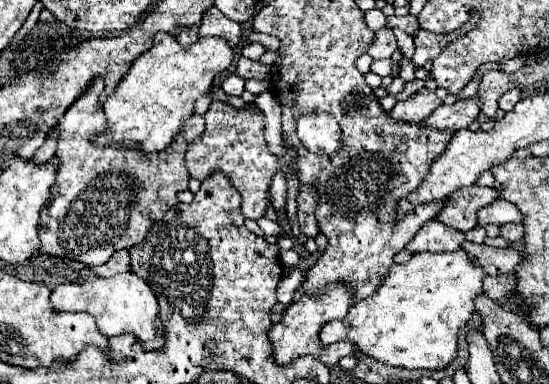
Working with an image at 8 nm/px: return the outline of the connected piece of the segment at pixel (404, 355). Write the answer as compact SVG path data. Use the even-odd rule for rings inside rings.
M462 250L414 254L406 264L390 266L378 290L354 304L346 318L326 322L318 338L324 346L348 340L358 352L386 366L446 368L456 356L458 330L470 322L474 298L482 294L484 276Z

